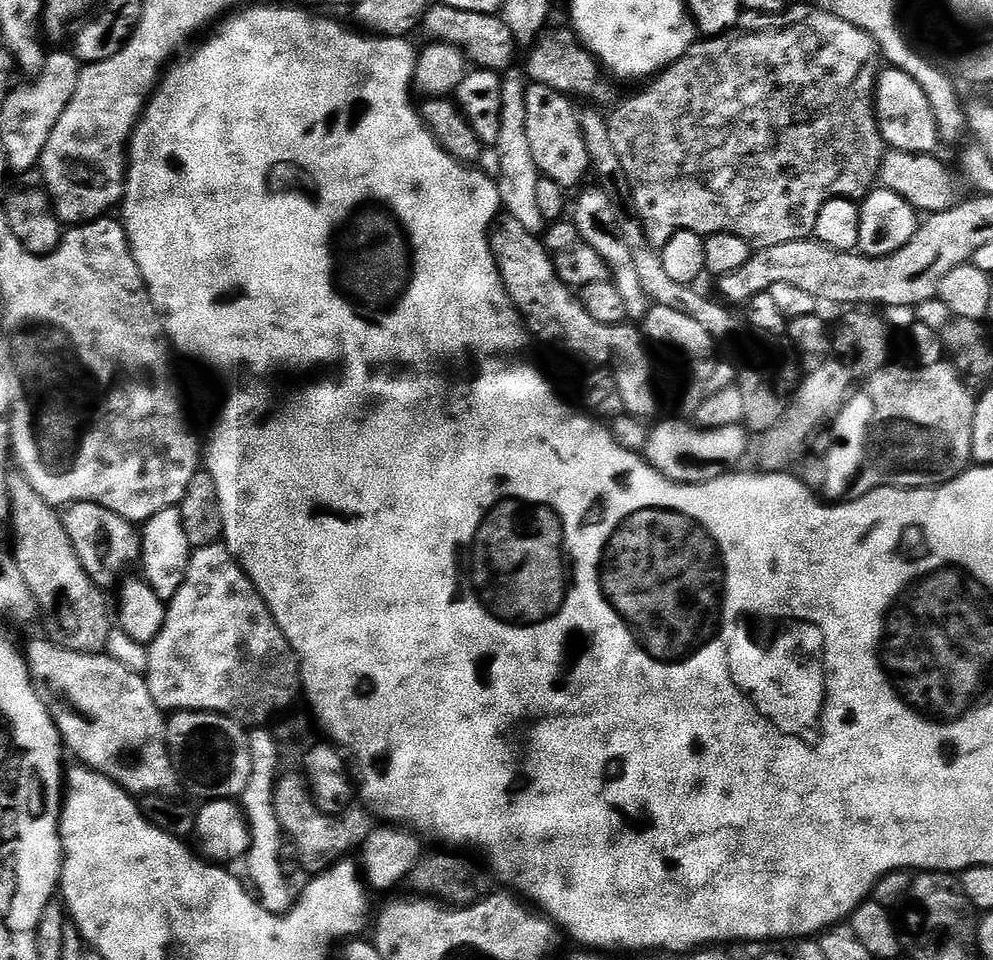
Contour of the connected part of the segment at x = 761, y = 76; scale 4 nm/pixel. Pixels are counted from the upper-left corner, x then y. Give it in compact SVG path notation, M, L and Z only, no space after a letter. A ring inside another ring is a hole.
M800 4L797 8L792 6L775 14L748 12L741 15L738 23L728 32L723 32L720 36L709 36L693 44L689 52L682 54L682 58L678 58L678 62L674 62L659 73L647 85L649 88L645 92L622 101L613 110L612 116L607 117L610 142L614 142L614 150L618 150L618 158L622 161L622 170L626 170L626 178L630 182L632 191L632 208L640 215L640 224L644 227L644 235L647 236L649 245L662 246L670 242L670 238L674 238L674 234L679 232L693 232L705 238L719 232L729 232L757 249L782 246L782 242L807 240L815 233L818 214L822 206L826 206L826 202L839 199L860 202L877 187L882 158L886 151L872 101L874 81L882 68L880 46L869 32L863 32L858 26L838 18L835 12L827 7L824 8L811 8L808 4ZM826 70L830 72L836 70L836 74L842 74L842 76L836 76L838 84L840 84L840 78L842 80L852 78L852 82L848 84L848 88L844 88L844 96L848 98L846 104L832 106L826 122L816 122L816 90L810 90L810 88L822 86L822 74L826 74Z

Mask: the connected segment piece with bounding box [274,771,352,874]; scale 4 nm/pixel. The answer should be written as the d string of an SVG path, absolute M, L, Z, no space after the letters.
M299 771L296 772L290 773L289 776L281 775L277 779L274 790L274 814L278 814L280 829L283 830L290 844L296 847L296 852L300 855L305 870L308 871L308 874L319 874L328 871L336 861L343 860L349 855L348 847L352 844L352 832L343 824L343 819L327 816L322 814L322 810L318 810L318 806L312 801L307 779Z

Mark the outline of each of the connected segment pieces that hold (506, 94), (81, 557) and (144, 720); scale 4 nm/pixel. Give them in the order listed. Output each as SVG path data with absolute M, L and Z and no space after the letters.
M516 70L509 71L503 77L502 86L502 126L498 130L498 142L494 151L500 155L500 203L503 211L513 216L526 230L540 234L545 231L546 222L542 210L538 207L538 182L542 179L538 166L534 162L534 150L530 146L528 133L528 107L526 106L526 80Z
M94 502L69 504L63 509L62 515L66 534L70 534L70 542L74 546L74 554L78 554L78 562L82 562L86 574L94 578L98 587L115 589L131 573L128 571L132 564L134 568L140 559L140 534L137 525L114 514L114 510L106 510L106 506L98 506Z
M47 638L41 640L32 640L26 647L26 659L28 662L28 673L32 679L32 686L38 698L42 700L46 706L46 710L54 718L56 729L60 731L60 738L64 742L64 747L69 753L72 752L77 756L79 763L83 767L91 768L93 772L101 772L106 778L110 778L116 785L124 789L125 792L136 798L146 796L167 796L169 798L177 795L181 791L180 775L174 770L172 759L168 753L168 726L166 723L165 713L154 702L154 698L150 698L150 690L148 689L148 681L141 673L132 672L126 666L116 661L110 655L95 652L94 654L82 654L81 652L71 652L62 646L52 643Z

